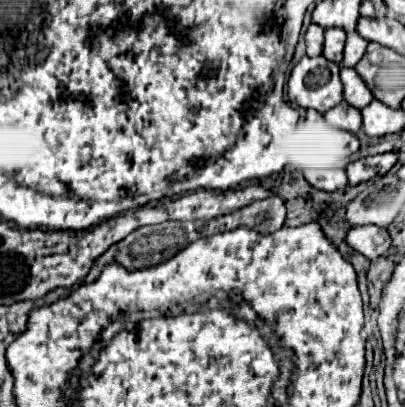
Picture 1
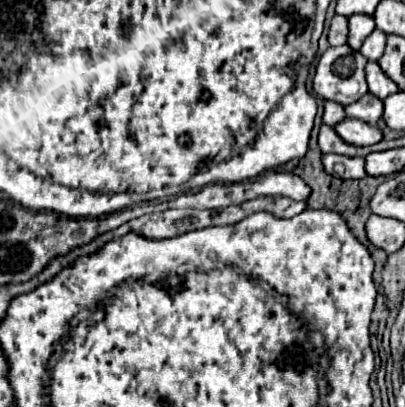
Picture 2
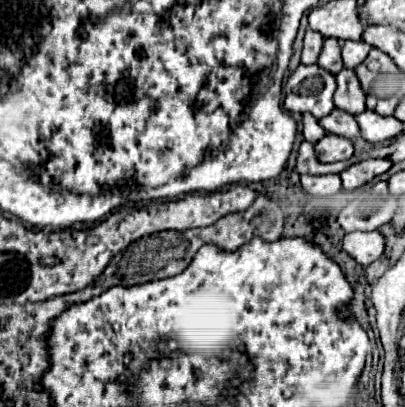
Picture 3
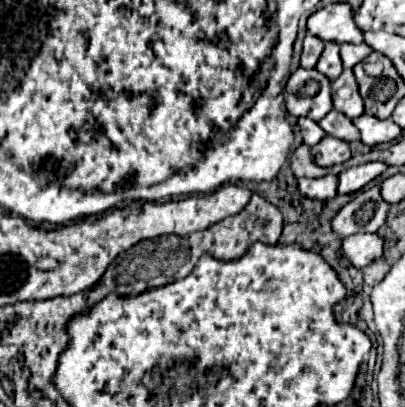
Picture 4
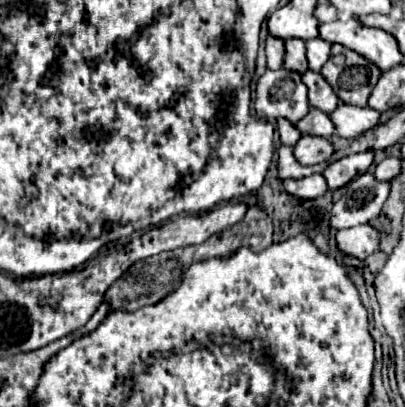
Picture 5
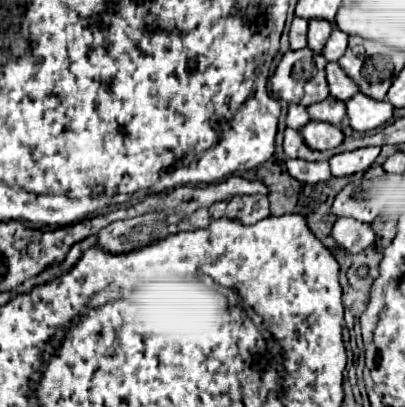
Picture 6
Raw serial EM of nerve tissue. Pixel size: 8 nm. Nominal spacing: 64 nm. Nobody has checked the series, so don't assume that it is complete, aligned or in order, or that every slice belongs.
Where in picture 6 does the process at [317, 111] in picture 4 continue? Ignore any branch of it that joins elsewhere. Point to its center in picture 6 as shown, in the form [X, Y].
[301, 78]

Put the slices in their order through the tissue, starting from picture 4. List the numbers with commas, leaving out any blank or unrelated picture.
4, 3, 5, 1, 6, 2

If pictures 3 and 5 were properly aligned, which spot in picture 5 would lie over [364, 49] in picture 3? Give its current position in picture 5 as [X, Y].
[326, 49]

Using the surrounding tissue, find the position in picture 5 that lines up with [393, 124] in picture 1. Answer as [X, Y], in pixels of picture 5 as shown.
[366, 119]

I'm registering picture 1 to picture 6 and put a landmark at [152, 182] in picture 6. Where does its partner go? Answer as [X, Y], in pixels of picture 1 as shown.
[171, 187]

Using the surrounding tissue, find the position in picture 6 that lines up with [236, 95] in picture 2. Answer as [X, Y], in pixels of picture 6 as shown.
[200, 98]

